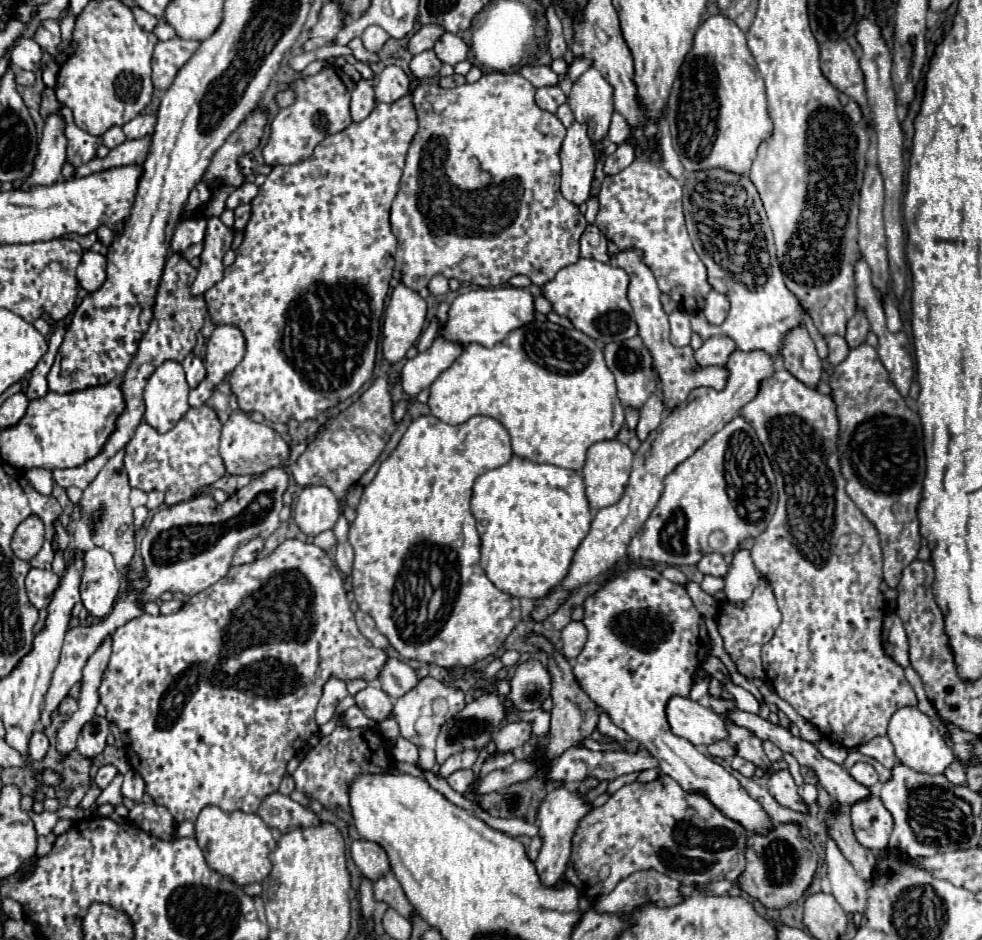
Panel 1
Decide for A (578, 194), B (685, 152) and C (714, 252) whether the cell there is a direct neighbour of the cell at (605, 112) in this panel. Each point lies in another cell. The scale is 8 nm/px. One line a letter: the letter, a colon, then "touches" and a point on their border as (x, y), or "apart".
A: touches (587, 130)
B: apart
C: apart

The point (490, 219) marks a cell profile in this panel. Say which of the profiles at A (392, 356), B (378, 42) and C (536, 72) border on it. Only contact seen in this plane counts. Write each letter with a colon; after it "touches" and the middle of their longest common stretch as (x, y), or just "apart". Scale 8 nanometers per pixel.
A: touches (407, 286)
B: apart
C: touches (526, 79)

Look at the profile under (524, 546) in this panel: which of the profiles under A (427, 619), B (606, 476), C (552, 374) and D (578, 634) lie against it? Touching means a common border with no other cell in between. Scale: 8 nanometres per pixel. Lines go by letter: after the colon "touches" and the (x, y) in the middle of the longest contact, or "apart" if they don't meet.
A: touches (479, 533)
B: touches (585, 492)
C: touches (546, 462)
D: apart

